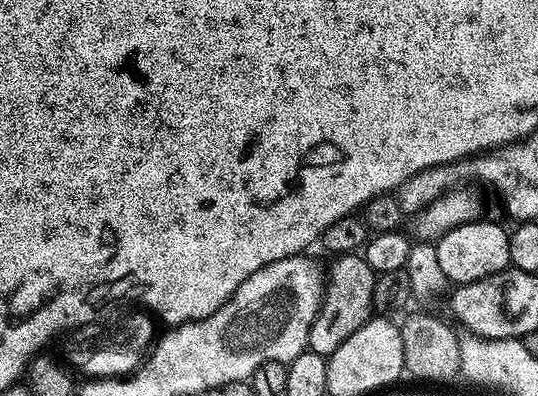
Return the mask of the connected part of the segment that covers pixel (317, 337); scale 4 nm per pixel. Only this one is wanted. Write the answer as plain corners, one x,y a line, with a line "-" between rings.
359,253
335,255
332,260
331,268
326,268
325,271
323,303
319,306
307,338
309,350
324,357
332,355
341,341
353,337
353,333
357,333
357,329
361,329
361,325
372,318
371,301
377,274

